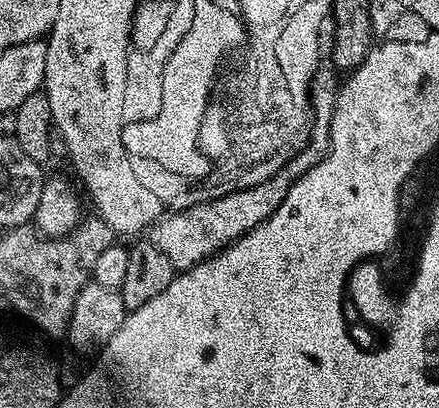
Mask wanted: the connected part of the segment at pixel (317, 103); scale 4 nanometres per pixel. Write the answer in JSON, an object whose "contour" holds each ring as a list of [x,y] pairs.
{"contour":[[[330,65],[319,66],[308,84],[308,98],[314,124],[310,130],[310,139],[304,145],[304,149],[300,149],[300,153],[296,153],[296,157],[292,157],[281,169],[272,173],[272,177],[268,177],[256,185],[233,191],[224,197],[207,198],[183,211],[163,214],[162,218],[149,228],[149,242],[154,243],[156,249],[160,249],[160,253],[164,253],[164,257],[168,257],[168,261],[172,261],[172,265],[179,272],[183,272],[189,267],[195,267],[197,263],[203,263],[205,259],[218,252],[216,249],[210,249],[214,245],[214,239],[218,239],[218,237],[226,239],[228,233],[242,231],[242,229],[238,229],[238,225],[242,225],[242,223],[250,223],[251,231],[265,219],[270,219],[272,213],[276,213],[276,209],[280,209],[284,197],[288,197],[288,189],[292,189],[298,176],[308,173],[308,169],[320,165],[320,161],[324,161],[324,157],[330,152],[330,126],[332,125],[332,113],[336,109],[339,86],[339,72]]]}

